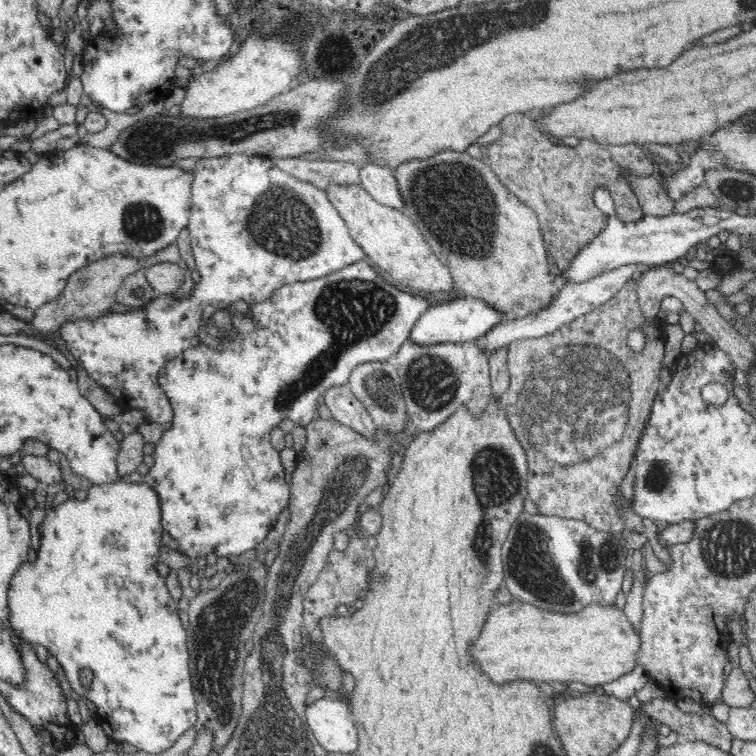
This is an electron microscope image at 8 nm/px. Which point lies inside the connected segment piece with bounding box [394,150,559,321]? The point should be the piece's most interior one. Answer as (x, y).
(492, 244)

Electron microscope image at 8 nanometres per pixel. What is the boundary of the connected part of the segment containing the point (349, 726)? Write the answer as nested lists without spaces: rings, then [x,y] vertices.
[[[343,697],[334,700],[334,698],[320,698],[309,704],[306,708],[306,723],[310,726],[316,740],[324,747],[324,750],[341,752],[341,753],[354,753],[359,745],[359,736],[356,729],[355,722],[351,711],[348,709],[349,703]]]

